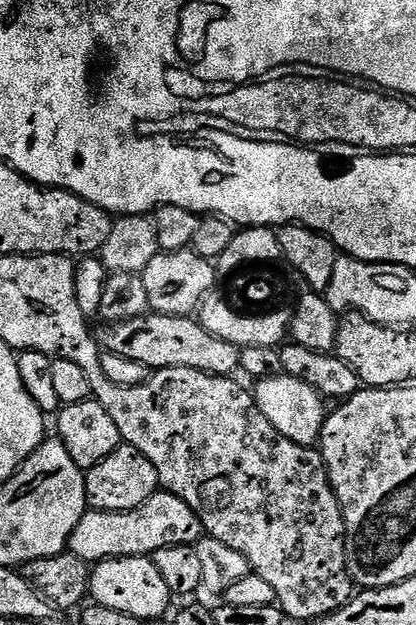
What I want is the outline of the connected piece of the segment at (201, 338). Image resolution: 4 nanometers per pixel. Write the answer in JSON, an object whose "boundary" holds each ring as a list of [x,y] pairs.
{"boundary":[[[148,314],[138,316],[125,322],[107,324],[104,332],[98,333],[97,339],[106,351],[117,354],[126,360],[141,362],[149,370],[161,368],[192,368],[208,372],[211,376],[231,376],[239,368],[239,354],[241,349],[229,342],[221,342],[221,338],[213,338],[209,330],[205,330],[198,319],[191,316],[161,316]]]}

